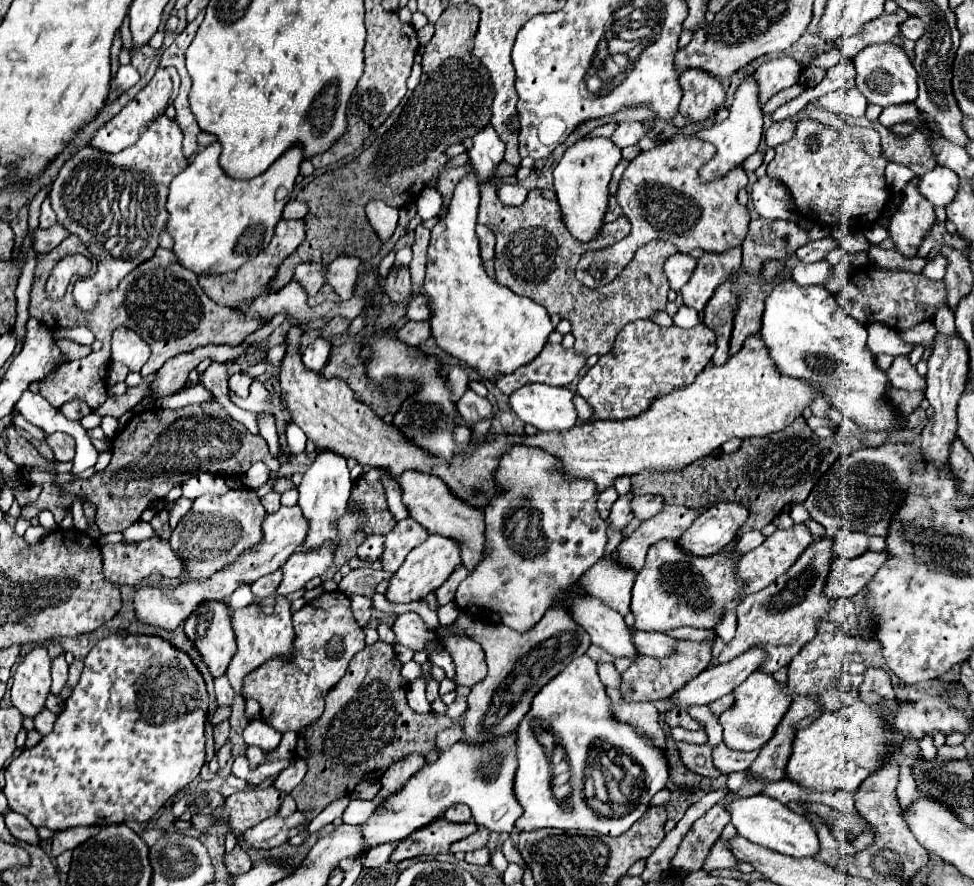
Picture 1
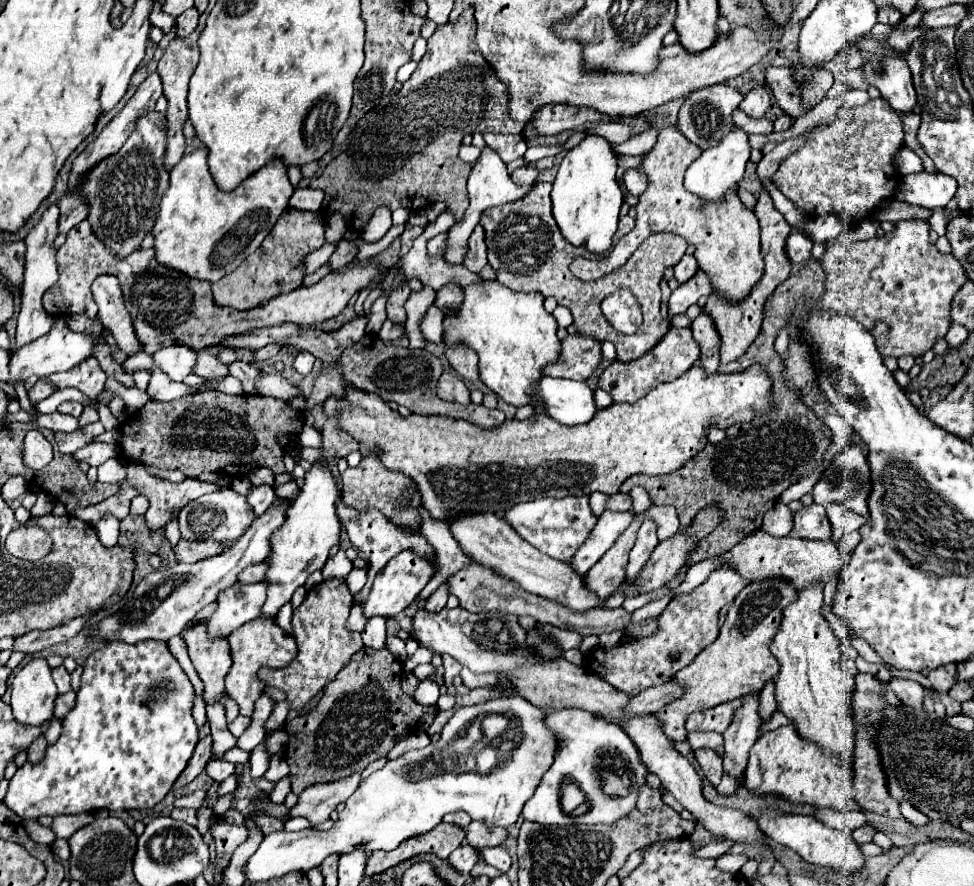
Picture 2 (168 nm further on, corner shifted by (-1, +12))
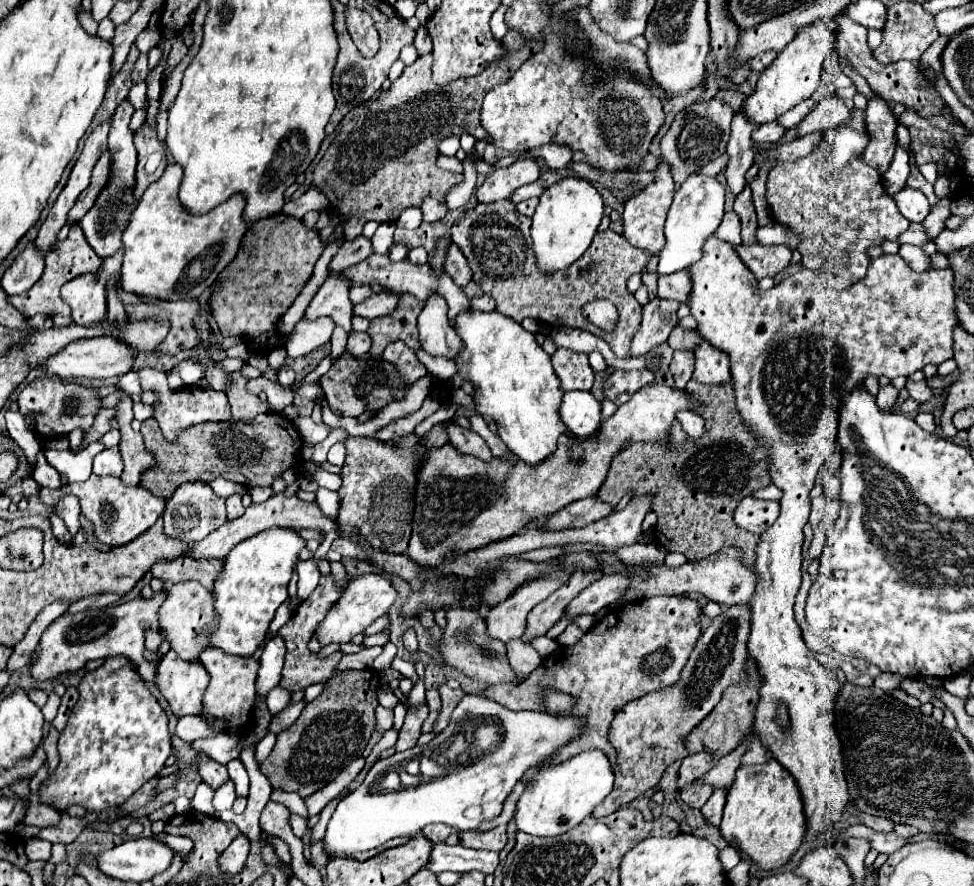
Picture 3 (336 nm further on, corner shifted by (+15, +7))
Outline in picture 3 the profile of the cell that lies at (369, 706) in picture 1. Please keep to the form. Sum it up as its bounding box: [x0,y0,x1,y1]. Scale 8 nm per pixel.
[260,669,380,799]

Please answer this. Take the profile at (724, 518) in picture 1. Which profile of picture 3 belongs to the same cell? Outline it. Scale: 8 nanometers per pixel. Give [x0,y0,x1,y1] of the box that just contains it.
[566,573,628,617]

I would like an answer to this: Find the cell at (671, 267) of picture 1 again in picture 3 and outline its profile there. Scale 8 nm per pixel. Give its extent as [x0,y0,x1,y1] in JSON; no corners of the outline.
[658,271,692,303]

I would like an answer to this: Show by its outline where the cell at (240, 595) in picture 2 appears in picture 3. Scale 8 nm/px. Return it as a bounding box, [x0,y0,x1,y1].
[160,581,216,659]

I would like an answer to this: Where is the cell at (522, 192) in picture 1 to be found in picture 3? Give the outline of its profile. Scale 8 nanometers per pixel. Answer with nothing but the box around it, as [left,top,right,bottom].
[478,159,540,203]

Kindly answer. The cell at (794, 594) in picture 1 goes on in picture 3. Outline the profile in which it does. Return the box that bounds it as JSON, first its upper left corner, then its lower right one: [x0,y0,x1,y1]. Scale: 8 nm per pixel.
[592,605,752,817]

